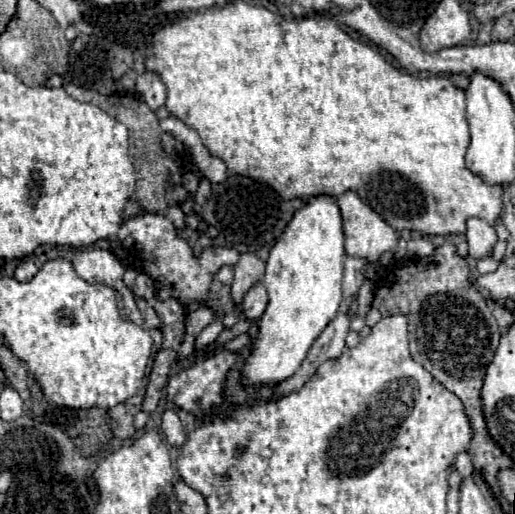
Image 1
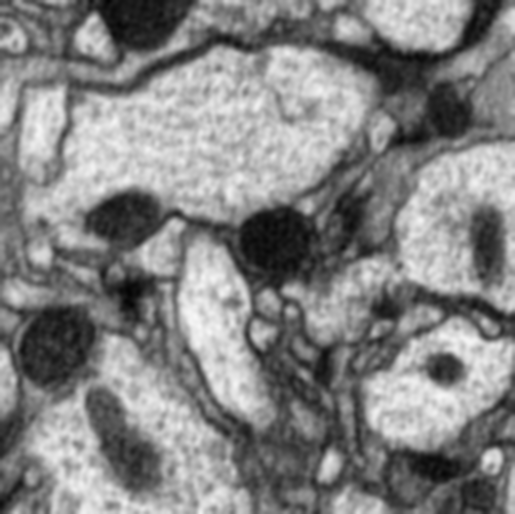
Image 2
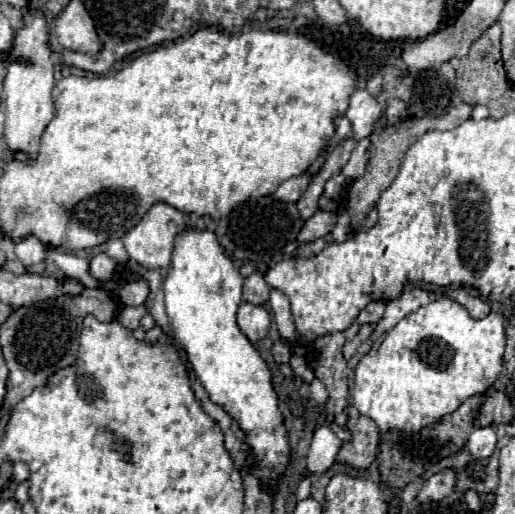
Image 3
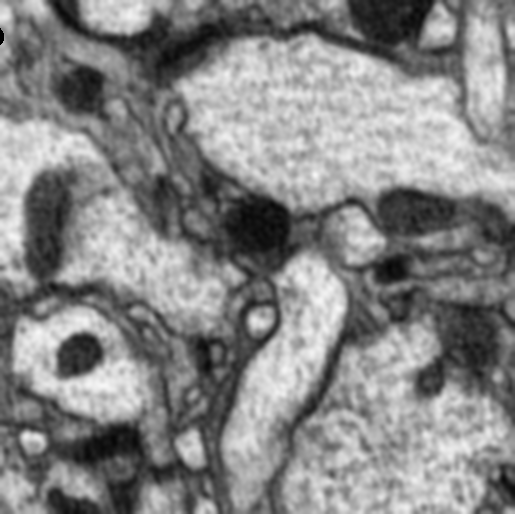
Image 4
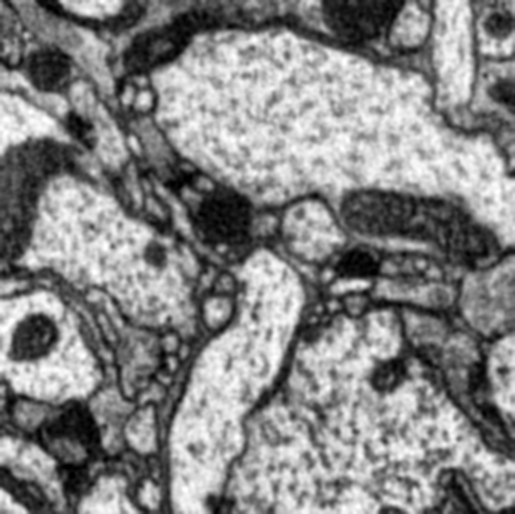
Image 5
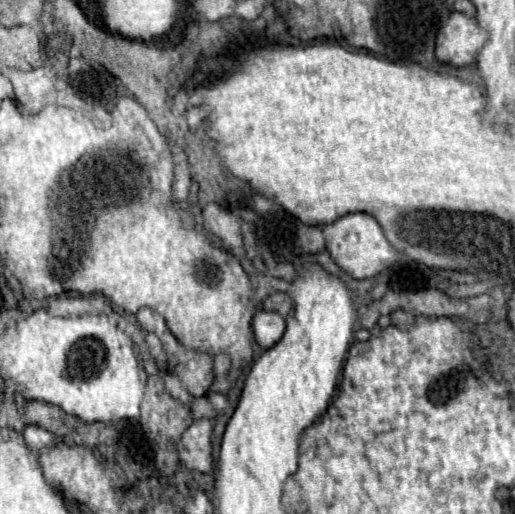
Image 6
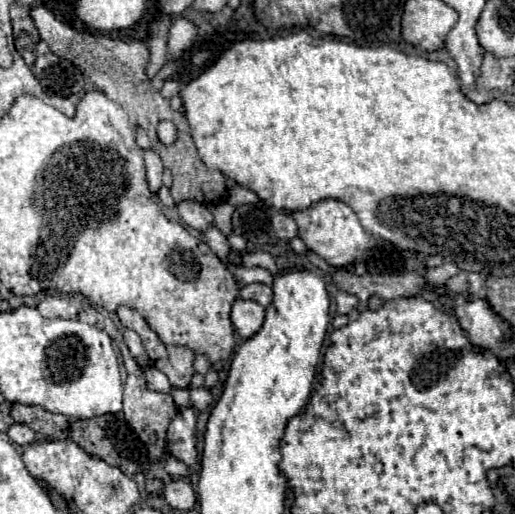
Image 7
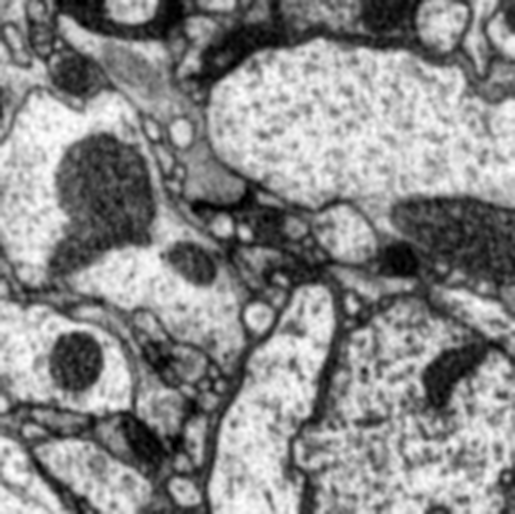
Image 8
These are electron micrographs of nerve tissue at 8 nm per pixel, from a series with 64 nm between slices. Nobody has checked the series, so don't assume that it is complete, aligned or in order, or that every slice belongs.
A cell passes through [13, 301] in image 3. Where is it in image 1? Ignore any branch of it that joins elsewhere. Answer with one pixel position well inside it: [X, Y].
[505, 284]

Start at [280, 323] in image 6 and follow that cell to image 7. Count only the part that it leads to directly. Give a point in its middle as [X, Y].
[248, 317]

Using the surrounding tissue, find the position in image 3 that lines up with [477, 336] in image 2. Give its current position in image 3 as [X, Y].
[465, 318]

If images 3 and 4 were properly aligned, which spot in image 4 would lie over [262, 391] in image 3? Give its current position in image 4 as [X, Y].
[252, 391]

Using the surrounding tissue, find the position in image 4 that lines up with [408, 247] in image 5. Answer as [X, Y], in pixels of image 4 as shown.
[448, 247]

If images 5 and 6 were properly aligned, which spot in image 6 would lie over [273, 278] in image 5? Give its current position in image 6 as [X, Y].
[324, 295]

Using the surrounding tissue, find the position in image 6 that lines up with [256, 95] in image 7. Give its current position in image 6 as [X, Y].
[286, 106]

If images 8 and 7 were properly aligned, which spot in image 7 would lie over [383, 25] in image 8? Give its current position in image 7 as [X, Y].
[368, 23]

